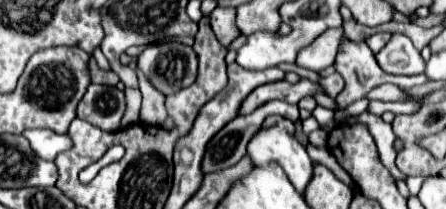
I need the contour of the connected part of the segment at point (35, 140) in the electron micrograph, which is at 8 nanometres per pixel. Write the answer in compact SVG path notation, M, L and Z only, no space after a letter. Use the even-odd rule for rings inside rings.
M26 129L22 135L30 141L30 147L36 153L36 157L44 161L54 161L58 153L72 147L68 135L58 135L48 129Z

